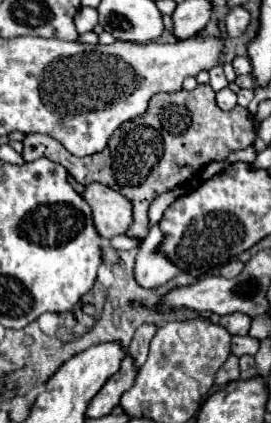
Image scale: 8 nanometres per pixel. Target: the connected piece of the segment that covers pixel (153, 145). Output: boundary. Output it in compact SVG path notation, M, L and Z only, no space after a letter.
M197 85L193 91L181 89L153 95L149 109L133 121L123 123L101 153L79 159L69 155L69 151L55 139L49 139L49 135L33 133L23 139L23 157L25 161L47 157L61 163L79 183L89 185L97 181L131 199L133 223L127 235L143 239L149 231L147 209L159 193L191 181L207 163L223 161L231 151L253 145L255 137L255 117L247 107L237 105L233 111L221 111L215 103L215 91L209 85Z

